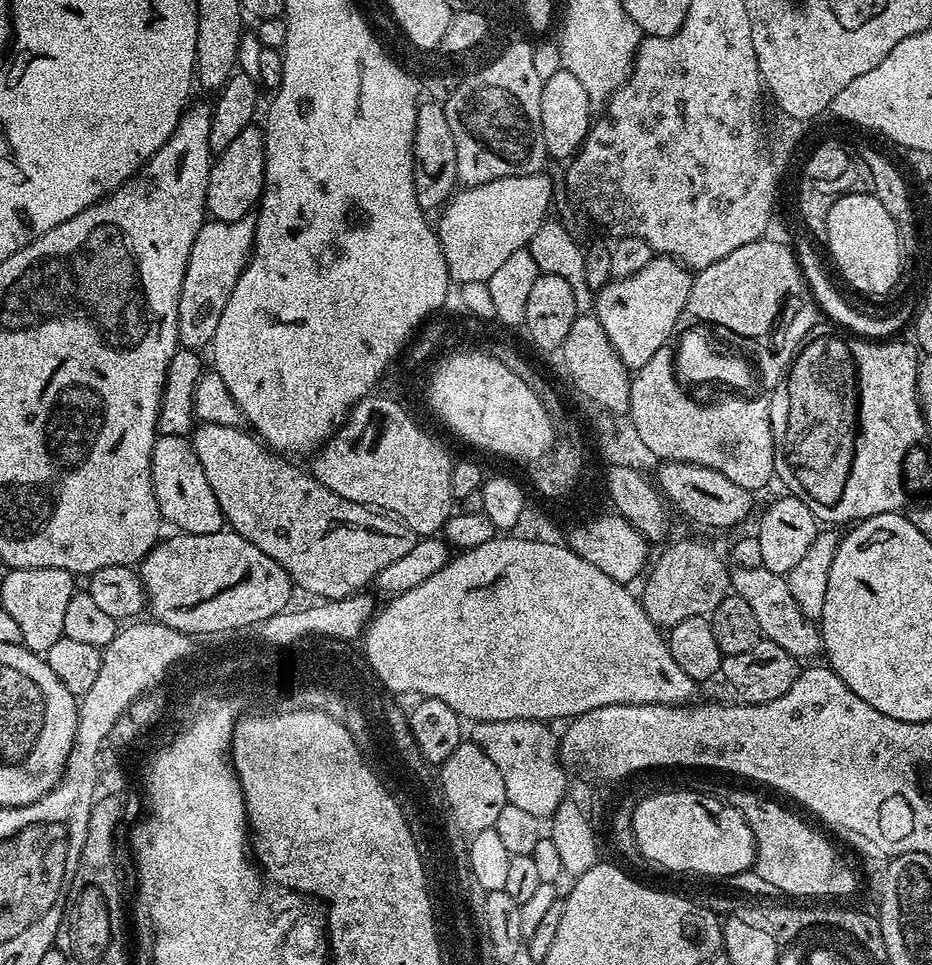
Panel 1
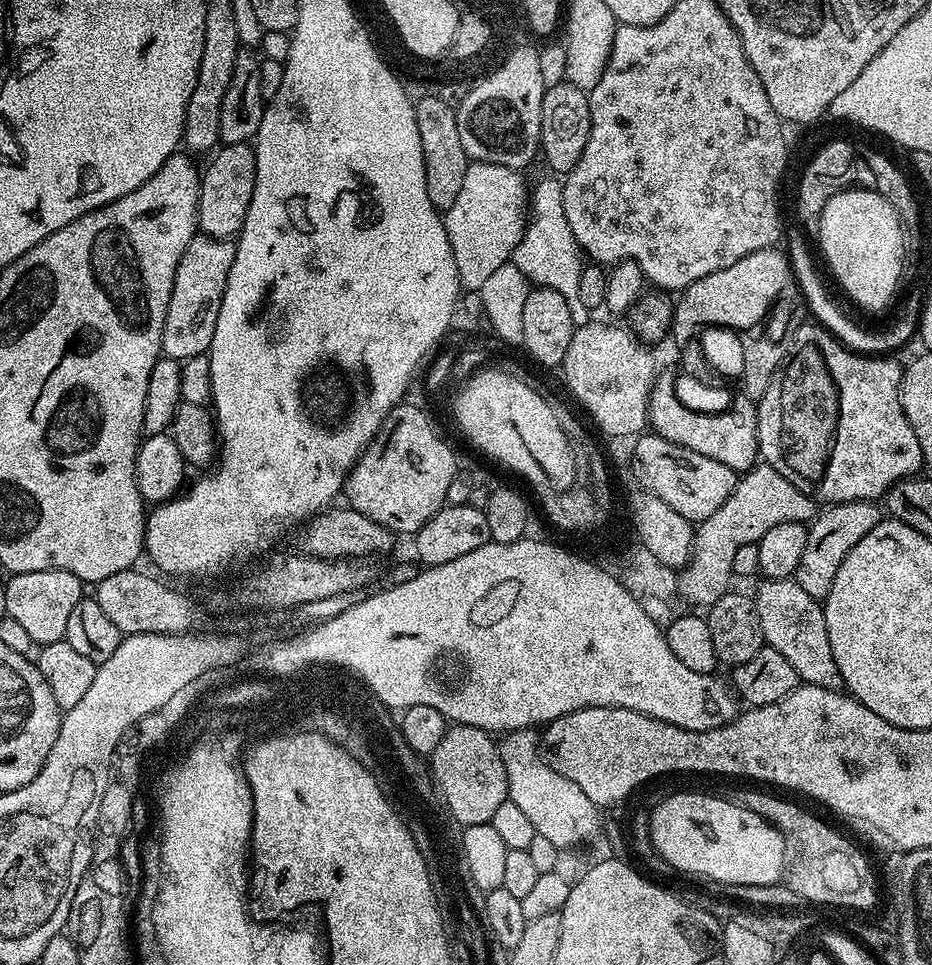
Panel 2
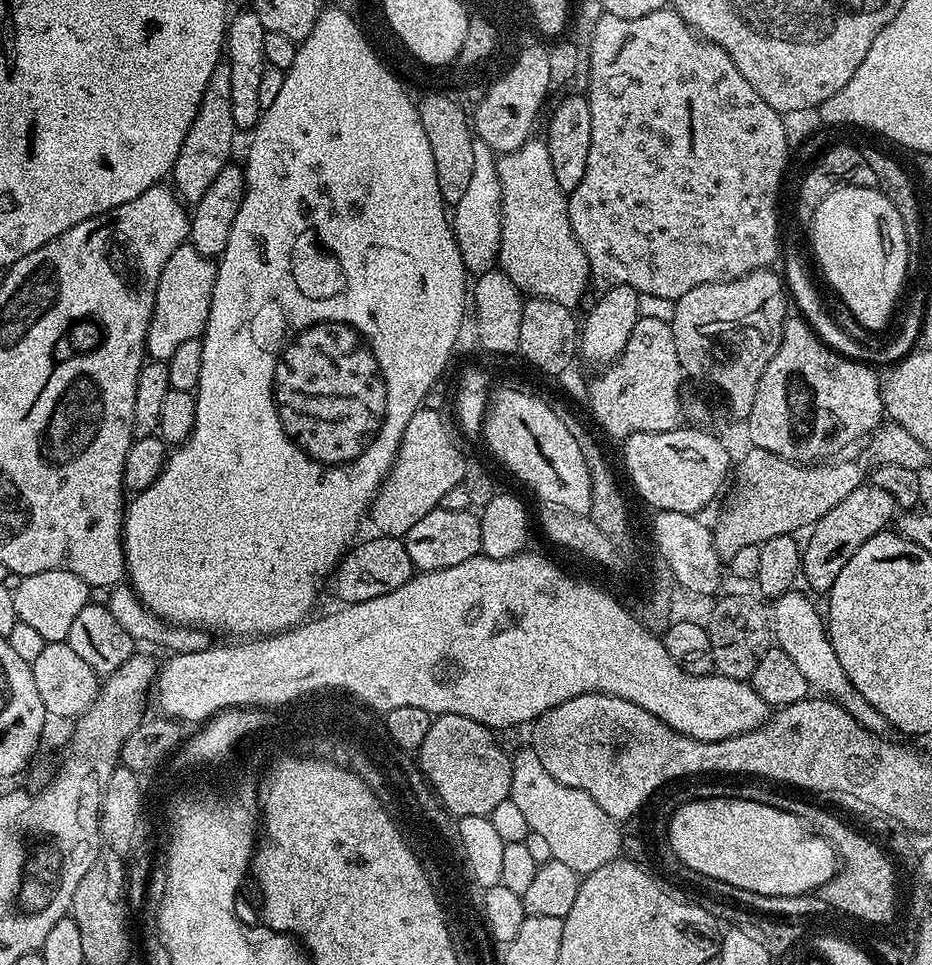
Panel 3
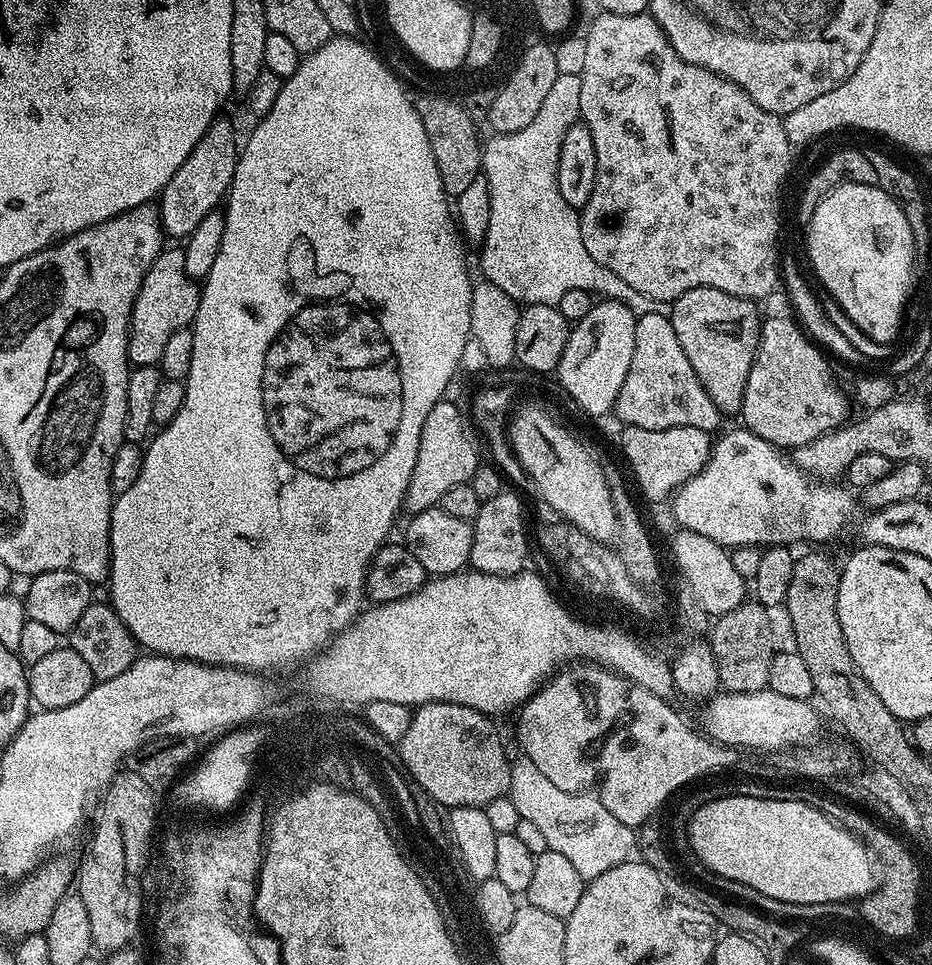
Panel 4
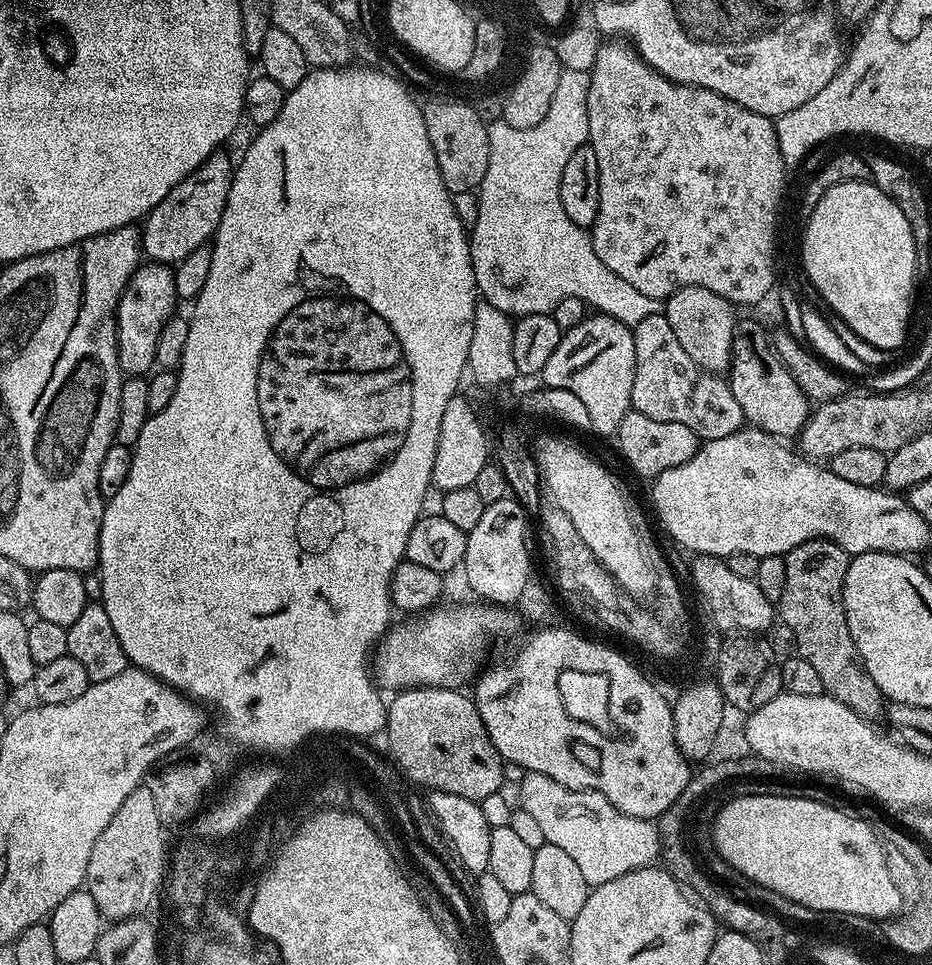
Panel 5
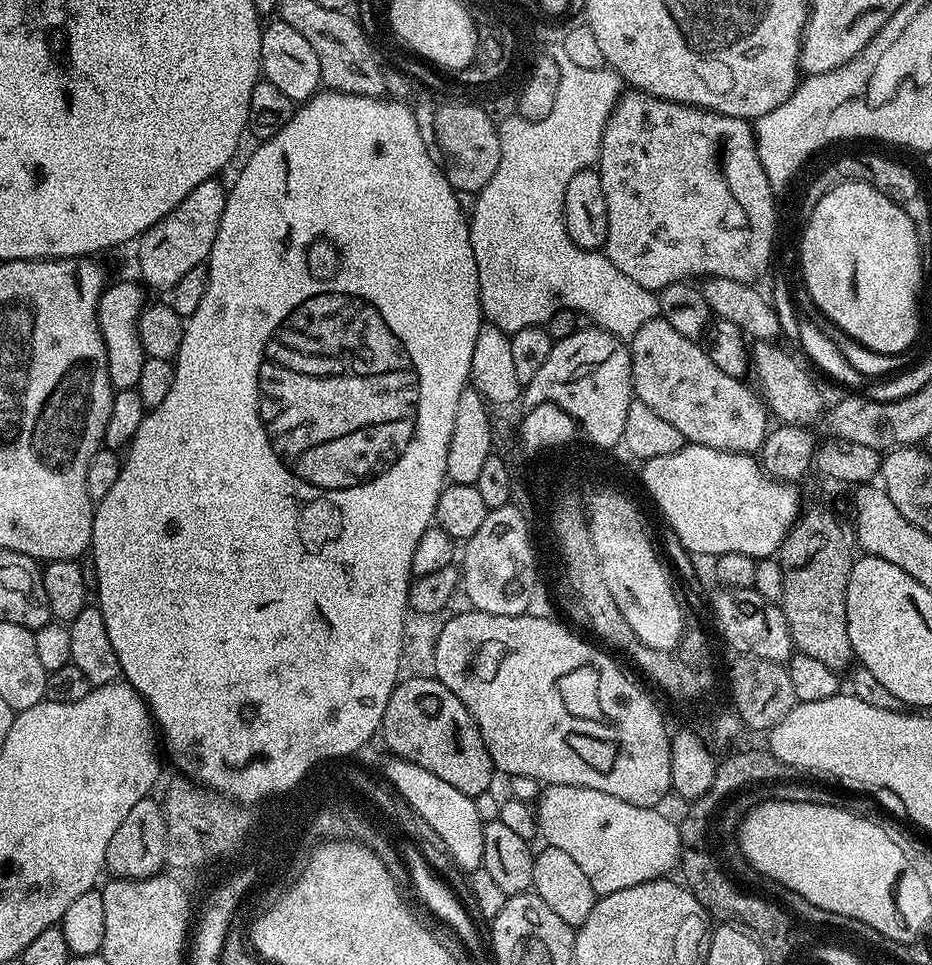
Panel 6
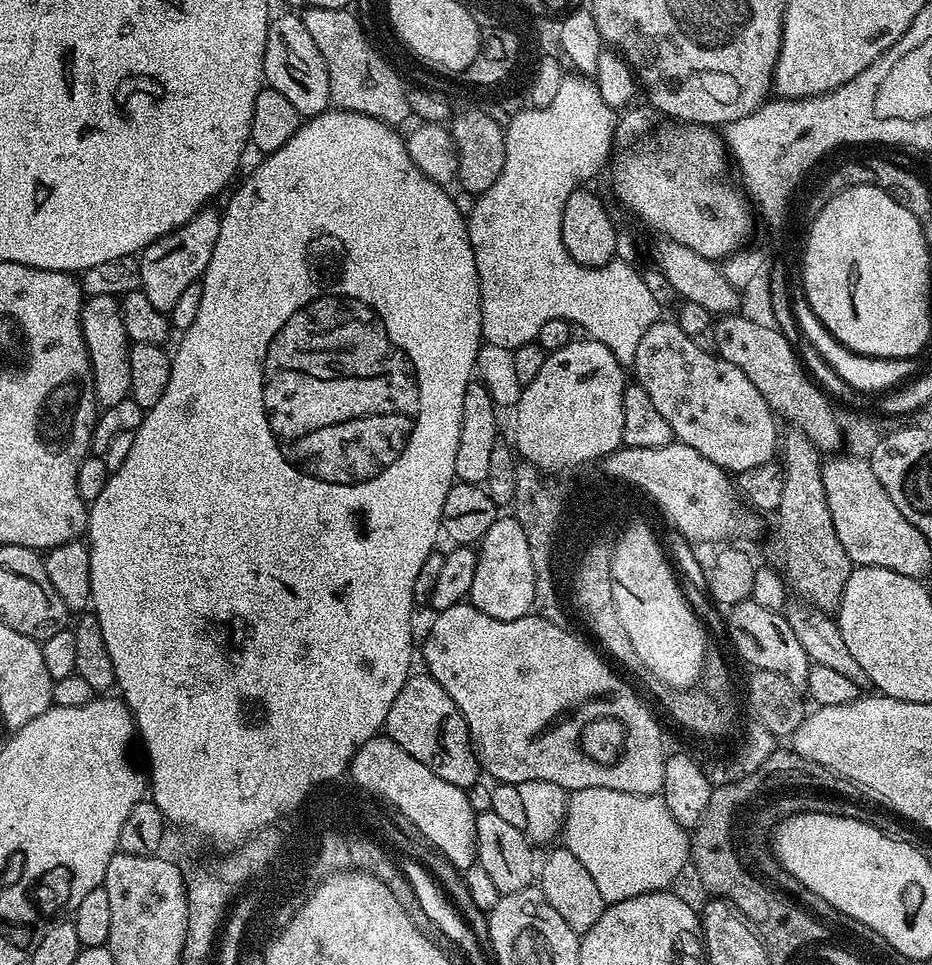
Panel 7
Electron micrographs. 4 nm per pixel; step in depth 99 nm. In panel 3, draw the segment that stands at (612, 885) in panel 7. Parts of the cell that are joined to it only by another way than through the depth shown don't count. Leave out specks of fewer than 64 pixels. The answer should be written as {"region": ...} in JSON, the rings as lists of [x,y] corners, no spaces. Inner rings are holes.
{"region":[[[524,746],[517,756],[511,757],[511,762],[512,794],[510,799],[518,806],[519,812],[523,813],[523,817],[529,823],[530,832],[538,834],[550,845],[550,854],[553,860],[570,866],[570,870],[587,874],[606,866],[621,855],[621,825],[613,820],[610,814],[606,814],[606,810],[602,810],[602,806],[598,806],[598,802],[594,802],[594,798],[590,798],[590,794],[555,780],[546,770],[546,766],[542,766],[542,762],[538,762],[538,754],[534,754],[531,747]]]}

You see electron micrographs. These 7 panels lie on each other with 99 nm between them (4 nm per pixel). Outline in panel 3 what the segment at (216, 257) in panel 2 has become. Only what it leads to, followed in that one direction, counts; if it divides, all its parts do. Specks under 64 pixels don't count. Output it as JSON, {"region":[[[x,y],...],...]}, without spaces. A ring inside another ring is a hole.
{"region":[[[190,242],[178,246],[170,254],[166,266],[162,266],[162,278],[158,278],[158,290],[154,298],[154,314],[150,318],[150,330],[146,334],[146,352],[153,360],[167,360],[182,342],[200,340],[210,318],[210,302],[214,294],[217,261],[198,254]]]}

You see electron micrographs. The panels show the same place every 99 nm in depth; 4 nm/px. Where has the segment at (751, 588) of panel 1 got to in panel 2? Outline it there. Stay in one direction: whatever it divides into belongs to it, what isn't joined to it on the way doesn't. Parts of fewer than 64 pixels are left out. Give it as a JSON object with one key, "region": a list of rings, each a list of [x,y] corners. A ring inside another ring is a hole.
{"region":[[[794,578],[765,579],[761,582],[757,592],[754,592],[753,604],[762,626],[765,645],[778,650],[794,666],[803,683],[839,691],[843,680],[830,649],[823,605],[798,586]]]}

